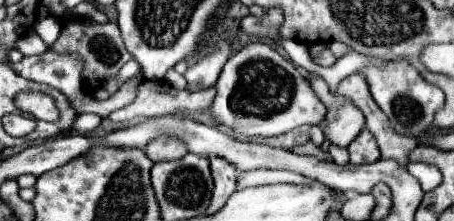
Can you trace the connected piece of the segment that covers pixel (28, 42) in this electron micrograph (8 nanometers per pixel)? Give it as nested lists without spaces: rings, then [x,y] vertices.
[[[29,31],[27,35],[23,35],[23,39],[17,41],[17,49],[23,55],[39,55],[47,49],[47,45],[43,43],[43,39],[35,31]]]

